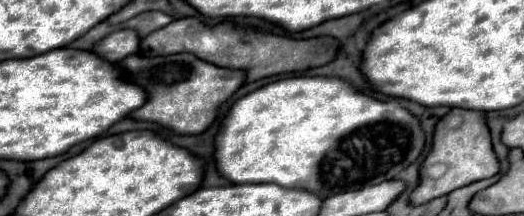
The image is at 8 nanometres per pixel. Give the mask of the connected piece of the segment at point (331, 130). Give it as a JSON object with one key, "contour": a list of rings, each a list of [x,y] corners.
{"contour":[[[286,77],[248,93],[232,105],[216,137],[216,163],[218,171],[232,183],[278,183],[330,197],[394,179],[420,157],[422,147],[420,119],[402,105],[364,95],[340,77]]]}

